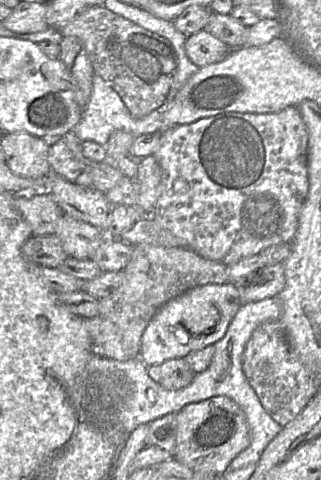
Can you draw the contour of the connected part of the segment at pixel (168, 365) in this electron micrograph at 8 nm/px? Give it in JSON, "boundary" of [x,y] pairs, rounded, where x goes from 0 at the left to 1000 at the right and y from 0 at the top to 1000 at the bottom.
{"boundary":[[[545,746],[458,763],[458,779],[508,808],[558,813],[586,804],[611,777],[570,746]]]}

